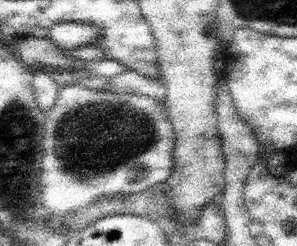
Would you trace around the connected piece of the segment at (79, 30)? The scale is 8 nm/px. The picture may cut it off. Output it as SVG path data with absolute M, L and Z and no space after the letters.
M62 22L50 29L49 39L60 49L70 52L96 44L100 29L84 22Z

